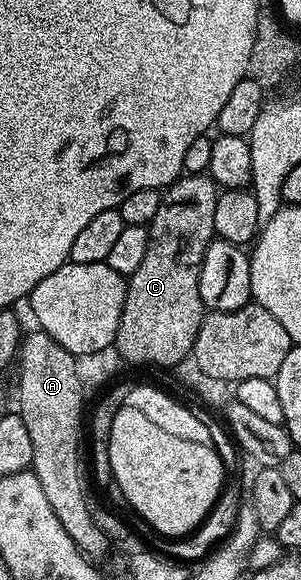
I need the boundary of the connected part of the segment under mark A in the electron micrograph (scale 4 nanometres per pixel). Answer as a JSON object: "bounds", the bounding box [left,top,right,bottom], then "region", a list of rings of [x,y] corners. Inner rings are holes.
{"bounds":[17,330,109,560],"region":[[[40,330],[26,331],[19,349],[19,365],[21,373],[17,376],[17,400],[21,403],[19,414],[23,418],[23,426],[27,426],[27,434],[31,434],[31,454],[33,463],[31,470],[38,476],[43,486],[44,497],[50,502],[51,509],[63,528],[71,537],[78,549],[92,559],[98,560],[107,550],[109,539],[97,526],[93,517],[94,509],[89,506],[85,497],[85,476],[81,473],[81,428],[83,432],[83,416],[81,420],[81,398],[83,391],[76,374],[77,357],[72,356],[55,338]]]}

